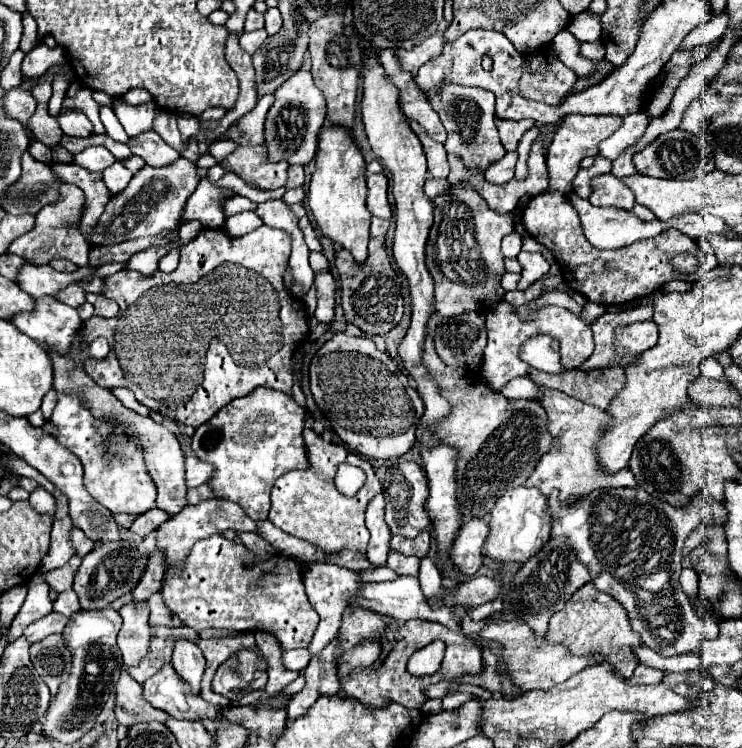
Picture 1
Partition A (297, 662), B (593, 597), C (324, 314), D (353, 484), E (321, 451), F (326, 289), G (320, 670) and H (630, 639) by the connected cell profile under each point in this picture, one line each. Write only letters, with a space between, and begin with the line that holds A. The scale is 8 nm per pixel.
A
B H
C F
D
E
G

